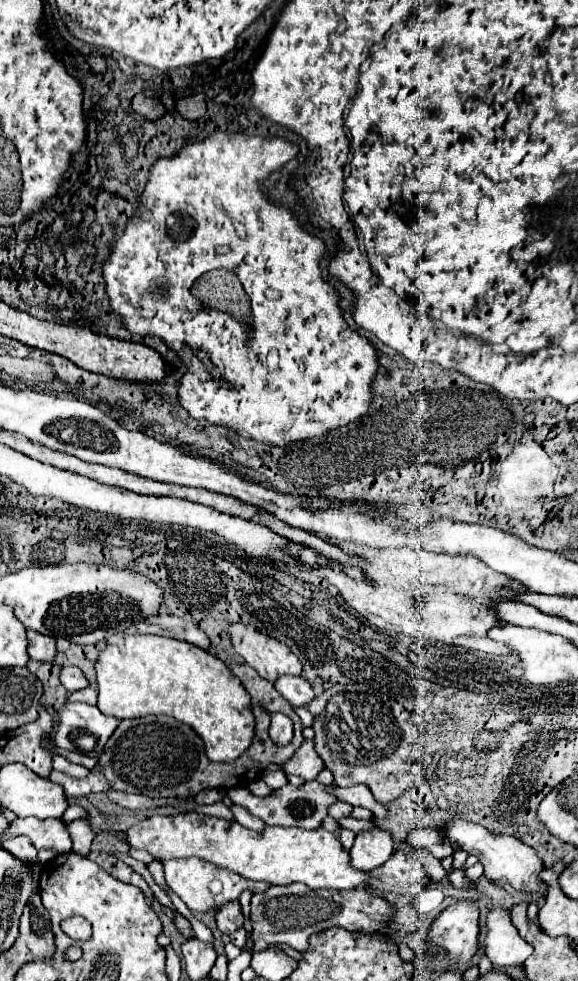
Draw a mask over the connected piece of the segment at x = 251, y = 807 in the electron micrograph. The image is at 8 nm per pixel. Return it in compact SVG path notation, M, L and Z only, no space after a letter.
M312 780L312 782L304 782L302 786L286 784L284 788L274 790L266 798L254 796L248 788L234 788L234 790L228 790L226 794L234 804L246 808L252 816L262 818L270 826L296 826L296 828L304 828L304 830L318 830L318 828L322 828L322 822L328 816L330 806L340 802L330 792L332 788L336 788L336 784L320 784L320 782Z

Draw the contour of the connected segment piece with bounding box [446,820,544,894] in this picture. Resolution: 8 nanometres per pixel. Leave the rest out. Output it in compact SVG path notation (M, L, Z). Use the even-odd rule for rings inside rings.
M452 820L446 828L446 836L452 842L454 848L462 848L468 854L474 854L480 864L484 866L484 874L500 884L510 884L514 890L520 892L528 892L528 894L538 894L544 892L542 890L542 878L540 872L544 870L544 862L542 858L536 854L536 850L520 840L516 840L514 836L498 836L488 832L484 826L478 824L470 824L464 820Z

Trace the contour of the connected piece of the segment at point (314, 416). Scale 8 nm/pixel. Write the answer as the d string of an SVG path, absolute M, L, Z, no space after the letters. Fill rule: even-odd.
M218 132L218 134L212 134L212 136L204 138L204 140L200 140L200 142L192 142L188 146L180 148L180 152L176 152L170 158L158 158L154 162L154 166L150 168L148 182L146 182L146 188L142 192L140 204L134 210L134 216L128 220L128 224L126 224L124 232L120 234L120 238L116 240L116 244L112 244L112 252L110 252L108 260L104 262L104 268L102 268L102 276L104 276L104 282L106 282L106 294L110 298L110 308L112 308L114 314L118 314L122 318L124 328L130 334L162 338L168 344L168 348L174 350L176 354L180 354L180 360L186 364L186 372L180 378L180 386L178 386L178 402L182 402L182 408L194 420L204 420L208 424L216 424L216 426L228 428L228 430L236 432L242 438L264 442L268 446L282 447L294 442L304 442L308 438L322 438L322 436L326 436L326 432L338 430L338 428L342 428L342 426L346 426L346 424L350 424L354 420L360 420L370 410L370 404L372 404L372 382L374 382L376 372L378 372L378 352L376 352L376 348L366 338L362 338L358 332L354 332L346 324L346 320L342 316L342 310L340 310L340 294L338 294L338 290L330 282L326 282L322 278L320 260L326 256L324 240L308 234L300 226L300 222L294 216L292 208L274 204L264 194L264 190L262 190L262 182L268 180L268 176L272 172L280 170L286 162L296 158L298 152L300 152L298 144L294 144L294 142L286 140L286 138L278 138L278 136L270 136L270 138L248 136L244 132ZM232 220L238 220L238 222L242 222L246 226L248 238L238 238L236 236ZM216 244L230 244L232 250L228 254L220 256L220 254L214 252ZM210 270L214 270L214 272L228 272L230 270L238 278L232 280L232 278L226 278L228 274L212 274L216 280L230 280L230 282L194 282L196 278L200 278L204 272L210 272ZM228 314L232 318L236 318L238 322L242 322L246 332L250 332L254 328L250 338L242 332L242 326L236 320L232 320ZM248 318L252 318L254 322L248 324Z

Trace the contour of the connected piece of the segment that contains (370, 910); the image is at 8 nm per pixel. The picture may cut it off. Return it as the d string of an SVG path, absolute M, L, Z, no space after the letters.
M304 884L270 886L260 894L252 894L250 922L254 928L254 950L264 952L272 944L294 944L294 950L306 952L310 936L332 926L364 934L386 932L384 924L392 918L392 914L394 910L390 904L368 890L310 890Z

